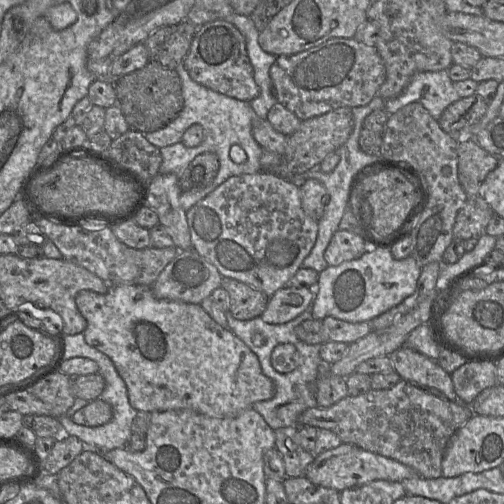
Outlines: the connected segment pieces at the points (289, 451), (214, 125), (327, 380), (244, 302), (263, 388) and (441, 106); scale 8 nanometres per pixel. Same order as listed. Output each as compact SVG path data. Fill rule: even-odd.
M284 427L275 430L275 449L281 454L287 477L305 477L314 456L297 442L299 427Z
M181 62L175 69L181 78L183 108L178 116L164 128L156 132L143 134L151 144L158 148L162 148L181 142L183 133L191 125L200 124L203 127L204 138L208 137L210 142L210 150L206 152L213 152L217 155L219 170L212 182L204 188L182 191L180 193L179 201L182 209L186 212L228 178L241 174L254 174L265 171L260 162L264 149L255 140L252 134L253 119L260 117L257 116L251 107L250 101L240 101L228 97L197 83L190 77L183 62ZM236 145L242 148L246 154L244 162L236 163L231 158L231 149Z
M321 361L318 372L316 391L317 407L327 408L341 401L348 395L346 377L333 375L329 363Z
M223 277L221 288L229 294L229 312L239 320L261 317L269 298L261 291L238 280Z
M110 285L105 294L83 290L76 295L75 302L87 322L83 332L86 343L112 360L126 384L129 403L137 411L189 409L224 418L274 396L273 381L263 373L257 355L233 332L215 322L199 304L158 299L152 287L143 285Z
M447 70L419 72L412 77L407 87L398 97L385 101L385 110L392 114L407 104L417 102L439 123L444 110L459 99L461 97L456 91L454 81L449 77Z

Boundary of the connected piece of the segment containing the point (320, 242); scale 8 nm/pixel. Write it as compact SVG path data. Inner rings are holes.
M353 129L349 139L336 152L339 154L340 160L336 168L330 172L325 173L320 169L309 169L304 174L295 175L294 177L284 178L293 181L299 185L307 178L314 178L320 181L329 193L329 201L325 207L323 216L318 220L318 235L316 243L310 254L303 261L303 268L310 268L317 272L322 272L327 267L328 263L324 258L325 250L327 249L333 235L339 230L341 219L349 206L350 198L355 194L354 186L361 175L372 165L380 163L388 158L377 157L362 151L359 146L360 129Z

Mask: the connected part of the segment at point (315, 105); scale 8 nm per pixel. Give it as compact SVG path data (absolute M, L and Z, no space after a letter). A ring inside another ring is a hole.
M331 38L299 53L277 56L270 67L270 77L278 103L303 121L341 107L368 105L385 81L386 66L375 46L365 45L354 38Z

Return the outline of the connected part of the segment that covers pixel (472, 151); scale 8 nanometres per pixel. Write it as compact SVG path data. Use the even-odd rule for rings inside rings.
M474 139L458 143L458 178L467 197L479 195L486 176L494 170L499 159L480 147Z

